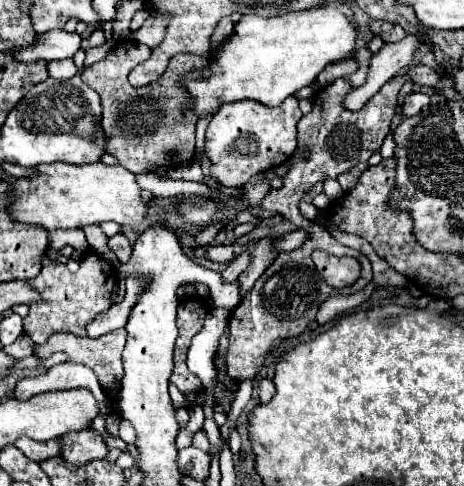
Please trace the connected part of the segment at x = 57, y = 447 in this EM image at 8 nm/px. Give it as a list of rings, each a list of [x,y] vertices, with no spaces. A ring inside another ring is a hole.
[[[59,438],[57,440],[49,440],[49,442],[35,442],[35,440],[17,440],[15,446],[27,454],[27,458],[33,458],[35,462],[43,462],[47,458],[59,456],[61,454],[61,444]]]

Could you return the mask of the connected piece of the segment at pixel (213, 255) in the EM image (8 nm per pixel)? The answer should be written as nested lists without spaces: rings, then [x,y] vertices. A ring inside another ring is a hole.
[[[239,244],[205,246],[205,258],[207,258],[209,262],[221,262],[221,264],[227,264],[227,262],[233,260],[239,252],[241,252],[241,246],[239,246]]]

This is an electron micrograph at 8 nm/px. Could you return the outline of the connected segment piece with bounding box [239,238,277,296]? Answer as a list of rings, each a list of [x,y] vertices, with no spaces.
[[[261,238],[257,242],[257,246],[251,250],[251,264],[249,268],[239,276],[239,284],[241,284],[241,296],[247,294],[247,290],[253,288],[255,280],[269,268],[269,264],[275,260],[277,250],[271,246],[271,238]]]

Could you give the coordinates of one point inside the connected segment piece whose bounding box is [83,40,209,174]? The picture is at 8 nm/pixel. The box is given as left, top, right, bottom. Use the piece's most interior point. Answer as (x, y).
(154, 125)

